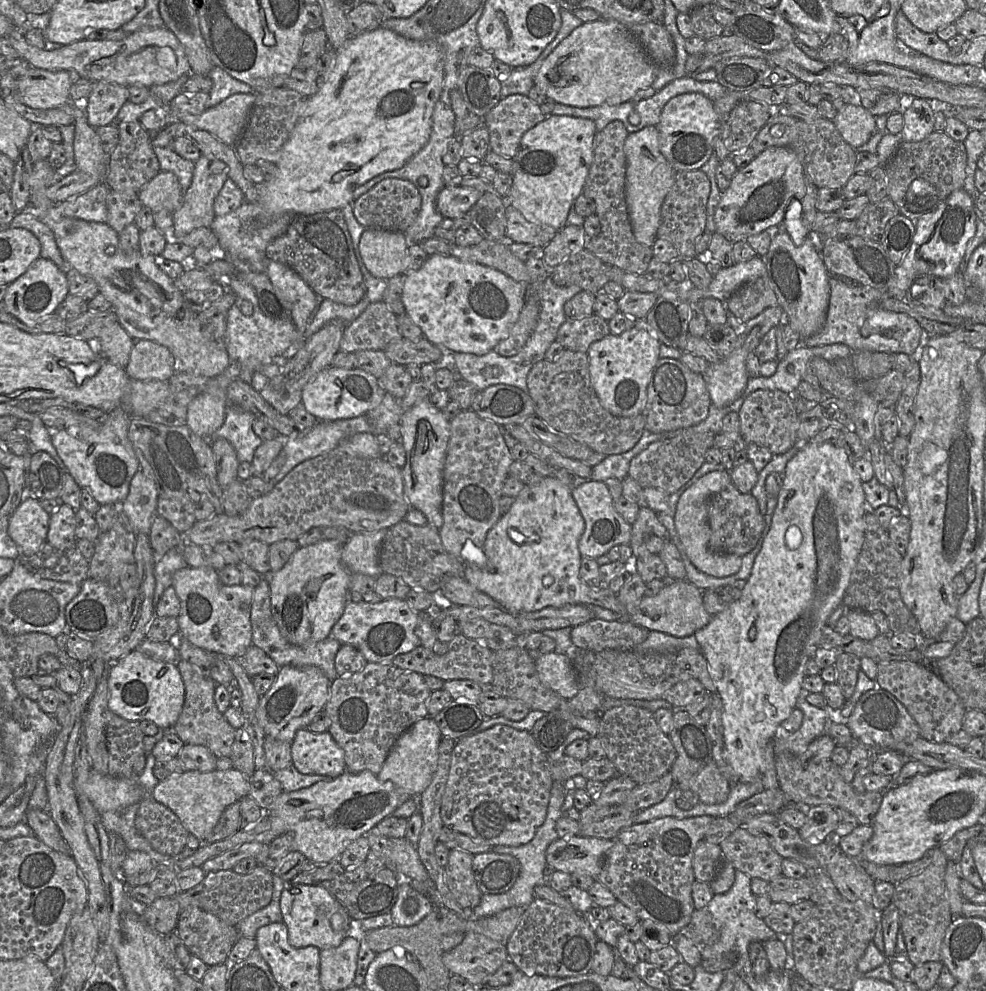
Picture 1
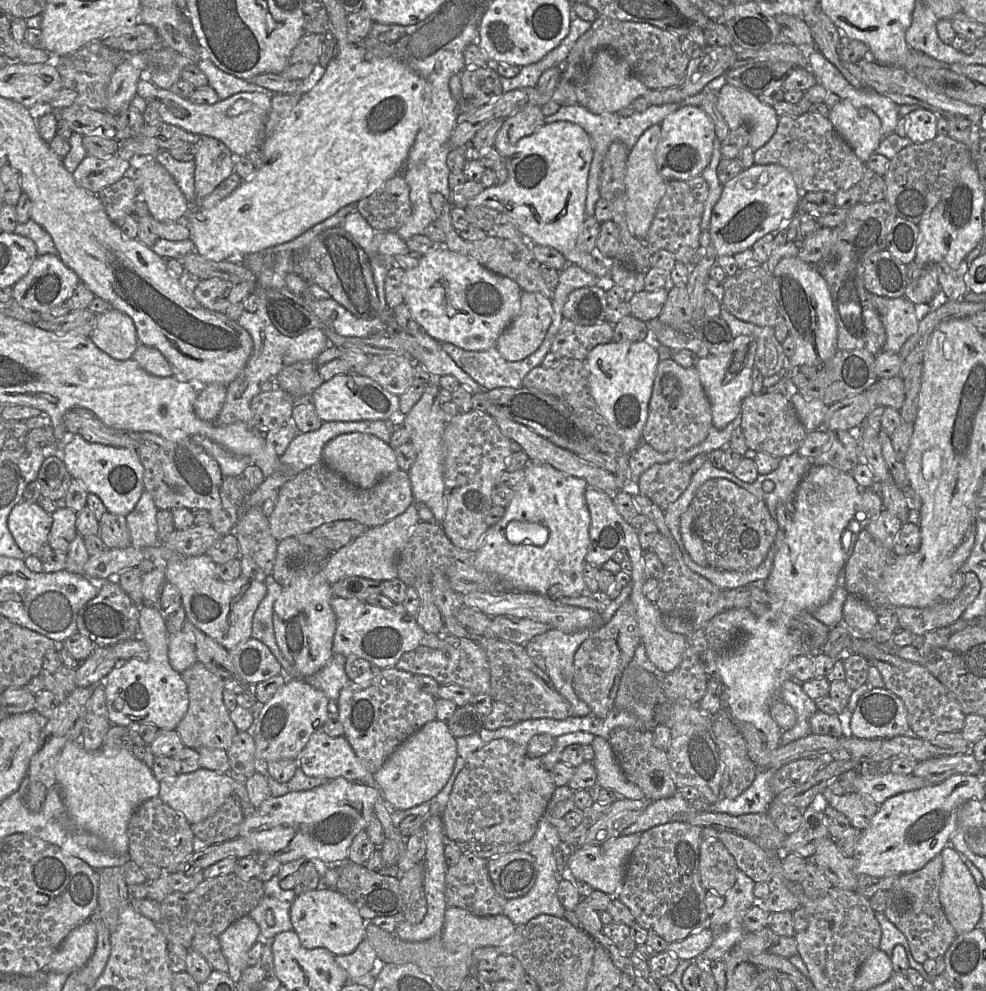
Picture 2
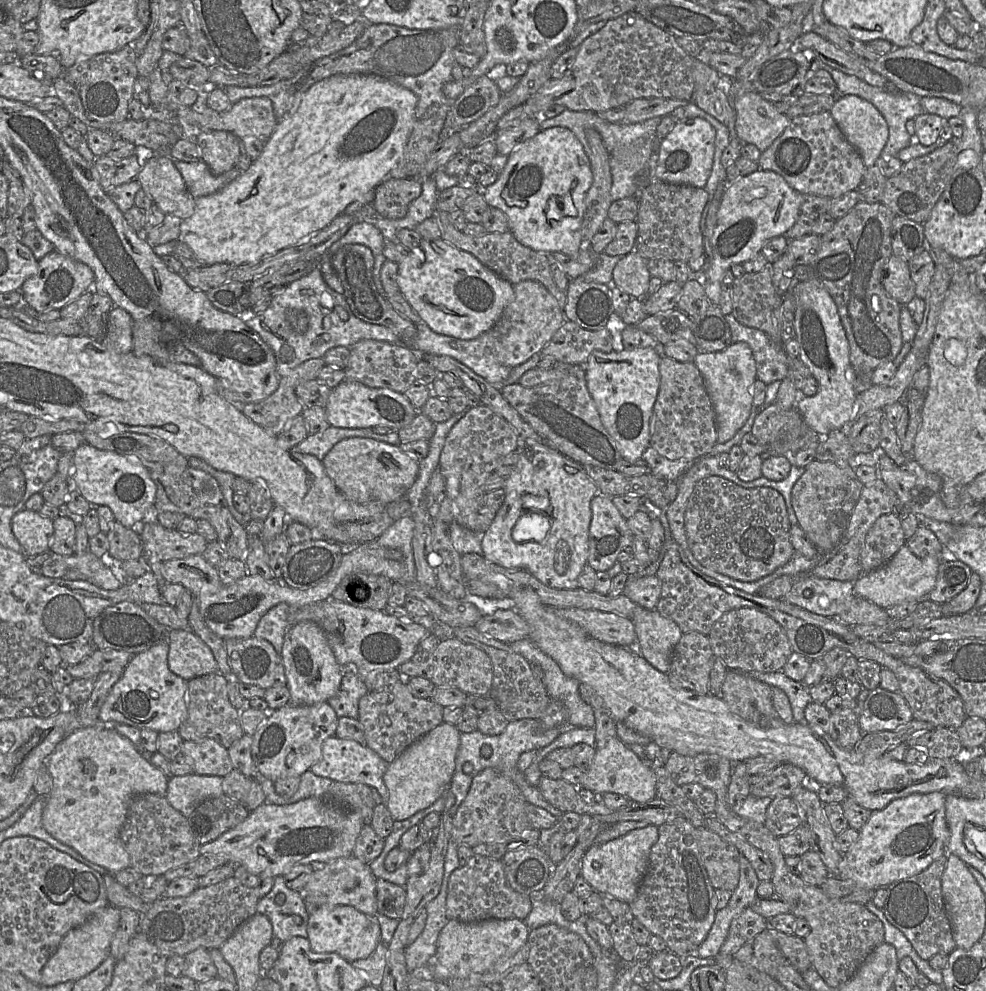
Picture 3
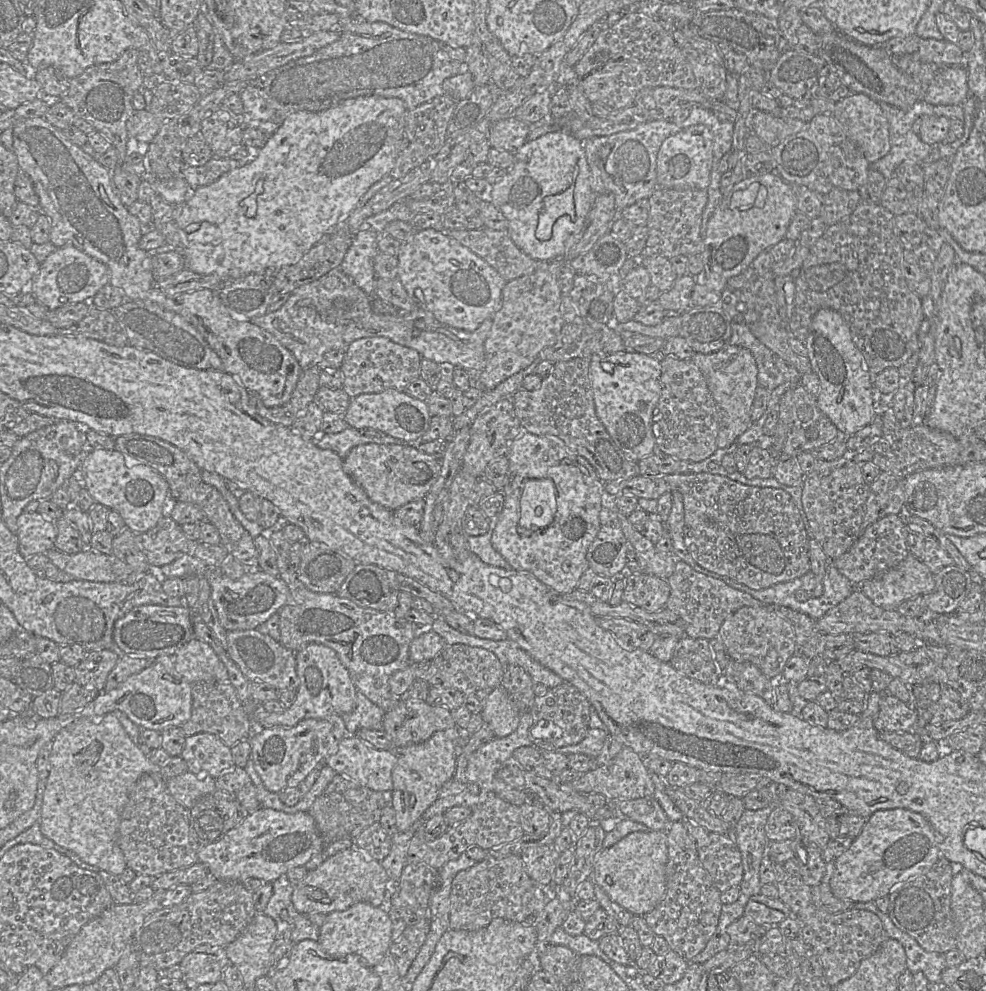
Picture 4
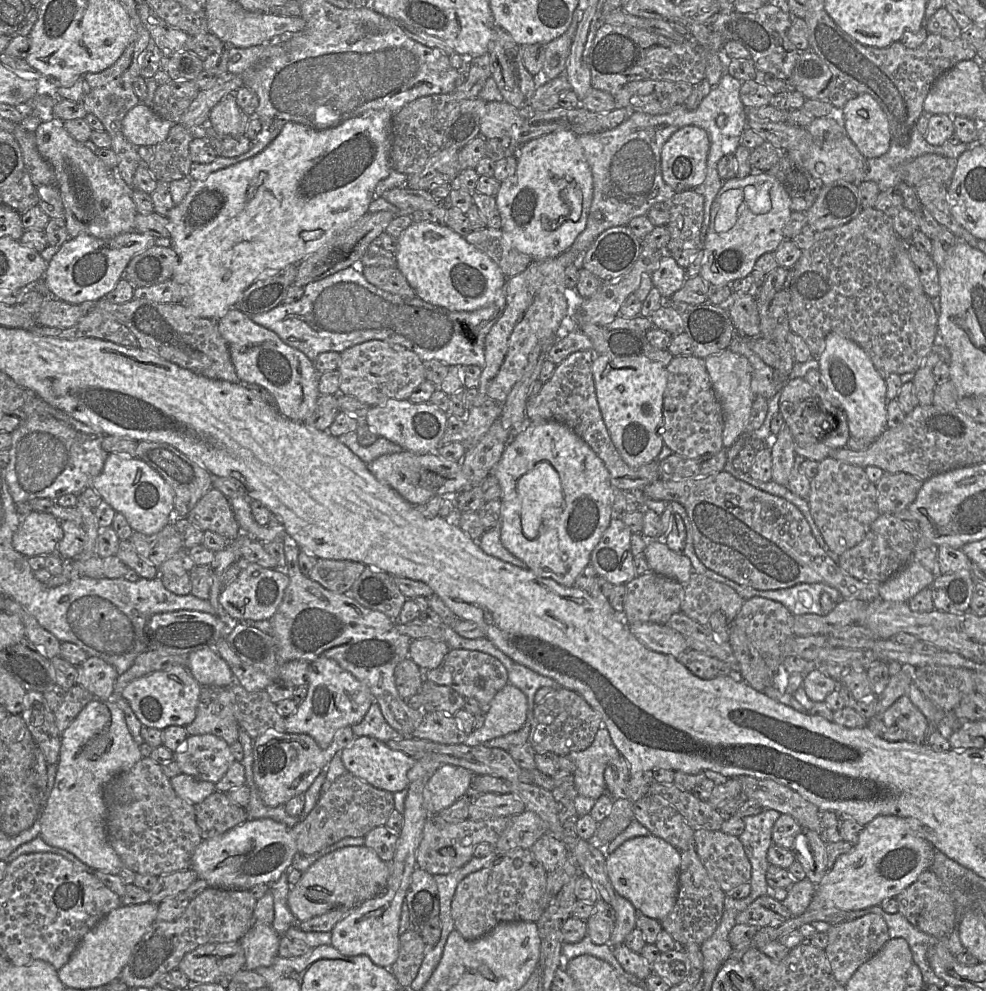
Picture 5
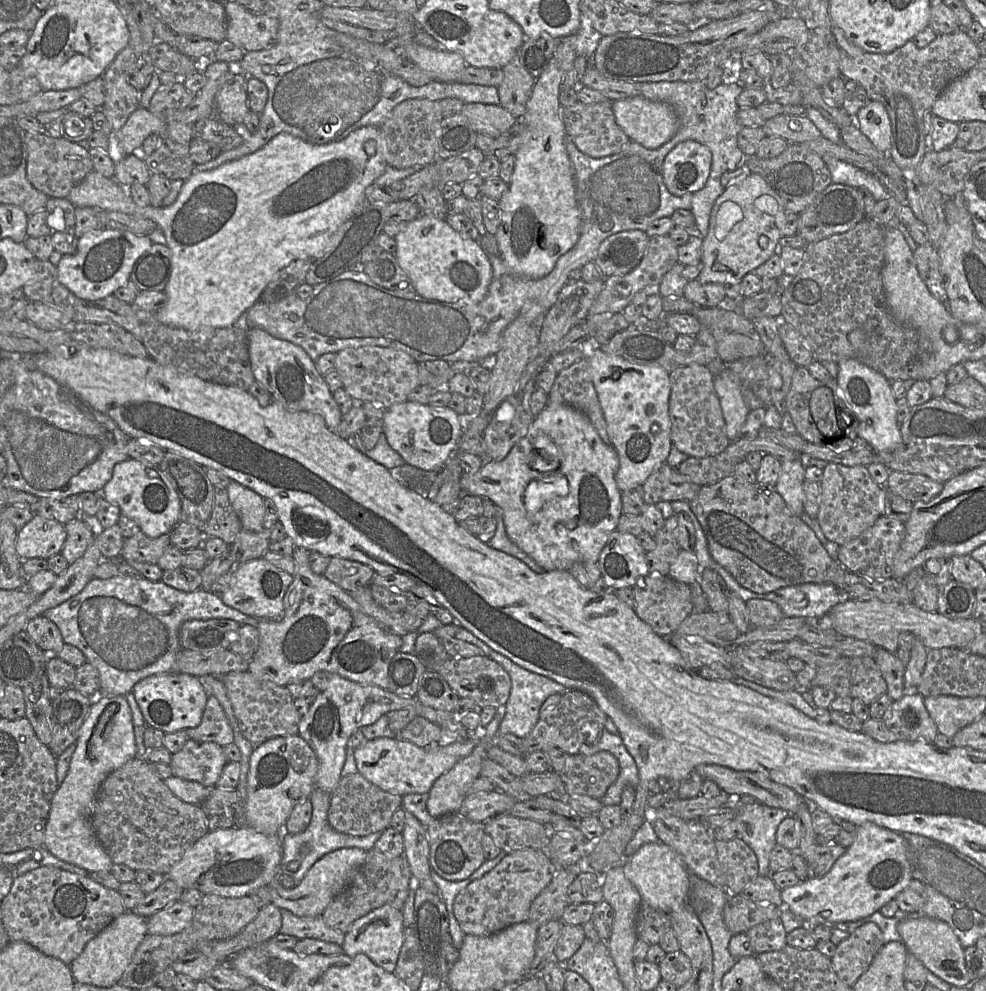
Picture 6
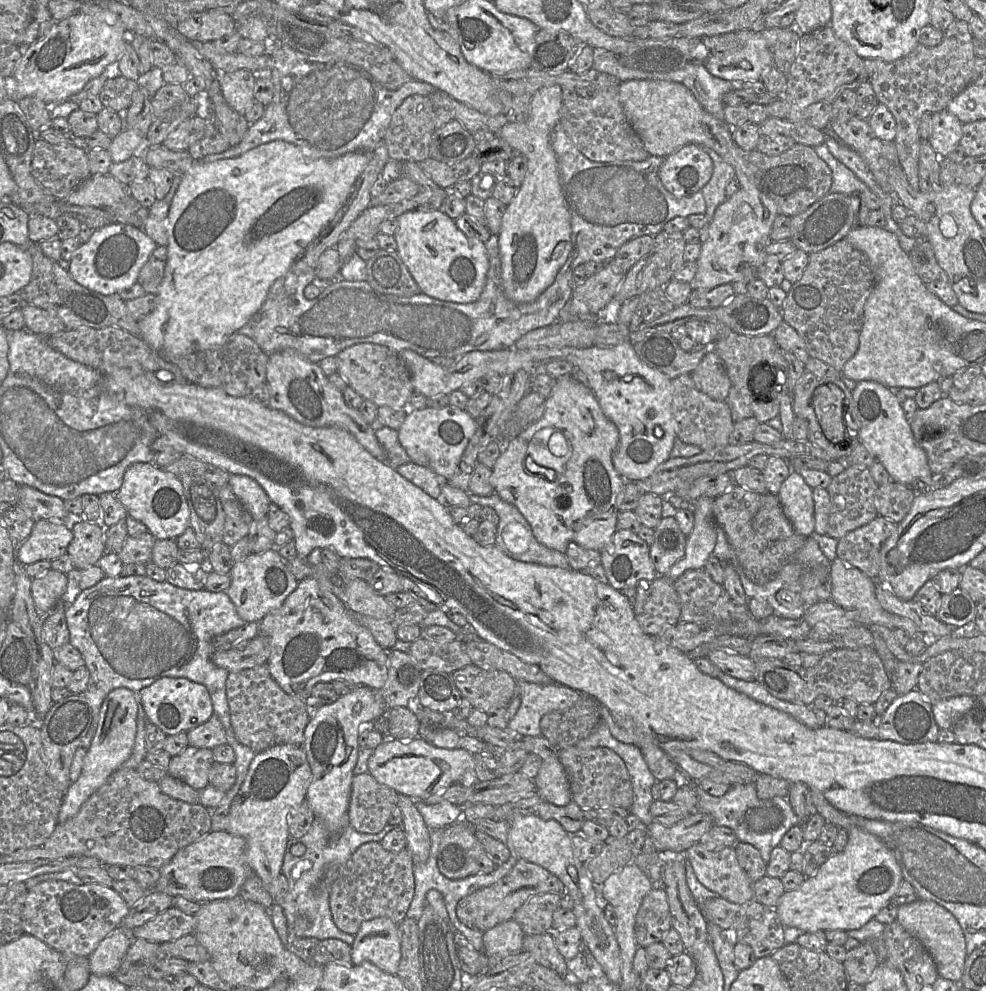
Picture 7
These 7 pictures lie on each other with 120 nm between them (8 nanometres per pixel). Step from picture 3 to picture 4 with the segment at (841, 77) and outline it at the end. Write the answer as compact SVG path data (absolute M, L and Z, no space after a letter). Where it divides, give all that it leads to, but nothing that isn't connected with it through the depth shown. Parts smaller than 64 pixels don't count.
M920 100L914 103L908 110L902 110L886 102L878 101L878 103L889 123L890 150L884 157L870 164L870 169L879 171L886 180L894 176L895 169L903 162L913 162L924 166L924 161L928 158L933 147L924 143L919 136L914 133L912 126L917 118L930 114L946 116L949 119L957 118L964 121L964 110L962 106L932 105L924 100Z

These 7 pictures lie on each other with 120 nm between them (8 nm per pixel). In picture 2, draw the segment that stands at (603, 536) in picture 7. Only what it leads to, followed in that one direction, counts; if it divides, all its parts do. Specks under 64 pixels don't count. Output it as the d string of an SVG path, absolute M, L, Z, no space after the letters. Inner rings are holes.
M358 432L341 434L330 440L323 448L322 461L362 489L375 486L382 478L399 469L394 449L388 443L374 435ZM530 459L524 470L525 478L514 487L514 497L505 507L504 516L489 526L480 538L474 566L478 571L497 576L503 583L503 591L536 593L553 600L586 594L583 565L589 547L591 523L585 500L588 484L582 478Z

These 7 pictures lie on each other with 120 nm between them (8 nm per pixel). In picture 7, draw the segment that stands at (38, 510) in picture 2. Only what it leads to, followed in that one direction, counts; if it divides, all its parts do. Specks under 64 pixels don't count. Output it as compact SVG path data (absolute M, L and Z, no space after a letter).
M36 520L30 535L18 545L16 552L17 561L24 566L37 561L52 561L66 553L72 539L72 530L64 521Z

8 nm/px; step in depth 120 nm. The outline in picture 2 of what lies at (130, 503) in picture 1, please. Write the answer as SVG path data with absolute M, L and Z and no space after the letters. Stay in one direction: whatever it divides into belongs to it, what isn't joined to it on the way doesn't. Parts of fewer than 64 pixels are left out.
M145 490L135 508L125 517L130 532L131 545L153 547L161 544L156 521L157 507Z

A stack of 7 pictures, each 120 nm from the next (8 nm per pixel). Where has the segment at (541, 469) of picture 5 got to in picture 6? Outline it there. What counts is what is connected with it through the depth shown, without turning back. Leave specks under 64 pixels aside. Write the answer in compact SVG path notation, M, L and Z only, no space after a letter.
M560 470L545 474L549 475L532 480L525 489L524 506L528 518L532 518L549 499L569 492L568 480Z

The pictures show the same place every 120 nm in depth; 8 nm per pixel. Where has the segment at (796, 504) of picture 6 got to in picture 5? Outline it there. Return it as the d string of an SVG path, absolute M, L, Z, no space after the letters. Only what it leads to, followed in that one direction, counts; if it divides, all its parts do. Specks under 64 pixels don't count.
M785 423L776 436L771 434L765 442L772 456L772 480L787 487L790 474L794 466L798 464L794 439L789 426Z

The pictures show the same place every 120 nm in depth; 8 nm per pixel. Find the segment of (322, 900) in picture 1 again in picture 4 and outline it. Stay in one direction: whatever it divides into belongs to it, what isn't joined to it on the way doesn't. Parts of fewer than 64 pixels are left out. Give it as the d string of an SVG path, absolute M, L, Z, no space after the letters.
M360 902L346 910L327 914L323 925L319 927L318 942L327 954L355 954L360 956L366 966L373 968L389 953L392 944L391 934L392 922L388 913L380 907Z

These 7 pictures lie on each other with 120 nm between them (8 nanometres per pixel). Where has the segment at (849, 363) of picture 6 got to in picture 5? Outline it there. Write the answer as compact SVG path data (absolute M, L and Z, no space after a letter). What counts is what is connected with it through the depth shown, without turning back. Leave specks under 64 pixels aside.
M830 333L818 362L821 382L831 402L845 412L850 435L854 438L877 439L887 428L887 386L866 352L854 341Z

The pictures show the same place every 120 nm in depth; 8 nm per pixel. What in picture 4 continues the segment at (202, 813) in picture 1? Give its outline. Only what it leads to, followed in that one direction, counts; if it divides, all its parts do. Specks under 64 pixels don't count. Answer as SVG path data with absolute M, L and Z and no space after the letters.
M185 772L167 780L167 787L173 798L183 807L191 810L197 801L216 788L216 779L211 776L197 776Z

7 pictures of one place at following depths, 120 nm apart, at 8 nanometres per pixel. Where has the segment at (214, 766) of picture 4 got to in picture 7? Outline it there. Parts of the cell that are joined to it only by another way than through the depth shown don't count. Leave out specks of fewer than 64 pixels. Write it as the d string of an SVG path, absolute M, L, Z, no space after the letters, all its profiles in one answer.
M189 745L171 758L167 773L200 791L209 785L209 772L214 763L212 749Z

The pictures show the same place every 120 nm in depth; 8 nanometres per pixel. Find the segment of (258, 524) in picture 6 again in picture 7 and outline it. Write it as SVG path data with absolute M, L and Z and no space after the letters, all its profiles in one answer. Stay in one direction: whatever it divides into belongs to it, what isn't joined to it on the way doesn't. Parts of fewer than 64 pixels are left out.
M231 474L228 483L253 520L267 516L271 501L264 489L251 477Z

